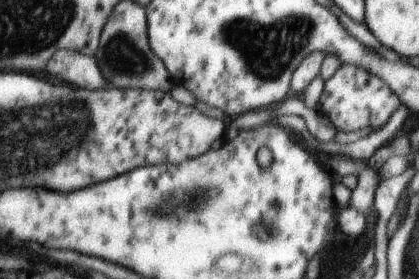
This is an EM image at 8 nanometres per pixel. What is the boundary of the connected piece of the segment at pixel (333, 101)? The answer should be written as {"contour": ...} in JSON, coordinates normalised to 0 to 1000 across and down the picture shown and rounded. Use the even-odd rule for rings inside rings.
{"contour":[[[819,229],[792,283],[776,290],[757,387],[814,477],[852,470],[878,452],[888,452],[895,473],[928,444],[933,416],[957,387],[957,373],[962,366],[952,337],[936,323],[924,294],[909,290],[905,276],[869,247]]]}

